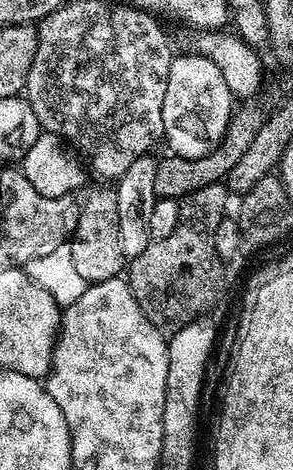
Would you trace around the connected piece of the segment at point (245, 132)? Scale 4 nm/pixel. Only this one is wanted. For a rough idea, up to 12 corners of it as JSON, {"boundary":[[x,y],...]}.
{"boundary":[[247,102],[223,140],[199,158],[158,161],[159,198],[182,198],[226,181],[261,130],[265,112]]}

